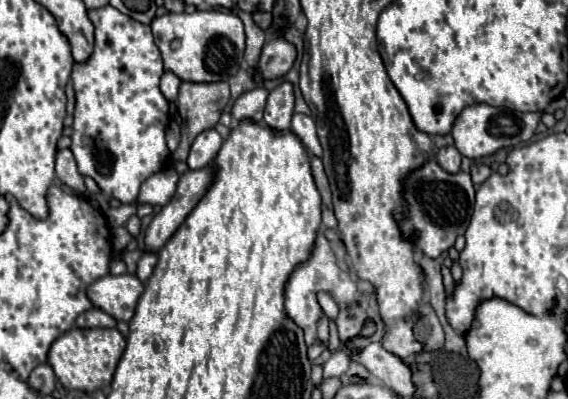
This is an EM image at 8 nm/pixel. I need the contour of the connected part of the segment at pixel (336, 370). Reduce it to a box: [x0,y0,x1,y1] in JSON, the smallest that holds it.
[323,348,349,380]

